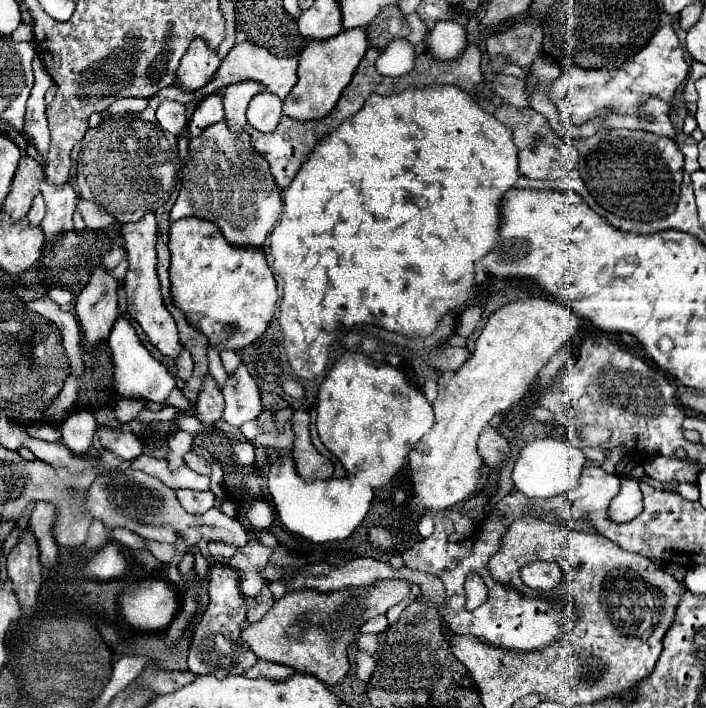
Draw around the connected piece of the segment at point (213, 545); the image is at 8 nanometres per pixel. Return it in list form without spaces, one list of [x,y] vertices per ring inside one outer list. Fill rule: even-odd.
[[[210,542],[208,543],[208,550],[212,558],[216,558],[216,560],[228,560],[230,556],[236,554],[237,548],[221,542]]]

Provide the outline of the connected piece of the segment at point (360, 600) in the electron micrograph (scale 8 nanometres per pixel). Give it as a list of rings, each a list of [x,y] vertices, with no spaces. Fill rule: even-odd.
[[[378,580],[366,588],[342,588],[336,592],[318,592],[310,588],[286,592],[270,612],[256,624],[248,624],[242,630],[242,640],[250,644],[260,660],[290,666],[302,674],[320,678],[328,688],[338,684],[350,670],[348,648],[354,642],[360,626],[378,614],[386,614],[392,606],[404,602],[412,592],[408,580]],[[304,624],[302,638],[288,638],[290,626]],[[314,626],[314,630],[310,630]]]

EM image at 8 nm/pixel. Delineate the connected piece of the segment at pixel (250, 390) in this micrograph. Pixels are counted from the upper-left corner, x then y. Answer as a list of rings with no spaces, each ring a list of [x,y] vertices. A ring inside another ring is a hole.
[[[240,364],[236,372],[228,374],[222,394],[226,400],[222,420],[226,420],[230,426],[240,426],[248,420],[254,420],[262,410],[260,388],[250,376],[246,364]]]

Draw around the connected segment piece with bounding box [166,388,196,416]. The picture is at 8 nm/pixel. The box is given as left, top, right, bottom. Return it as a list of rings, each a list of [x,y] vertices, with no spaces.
[[[176,388],[174,394],[170,394],[170,398],[168,398],[166,404],[168,404],[168,406],[176,406],[176,408],[180,408],[180,410],[188,410],[188,412],[192,412],[192,414],[196,416],[196,406],[190,406],[190,400],[184,398],[184,394],[180,392],[180,388]]]

